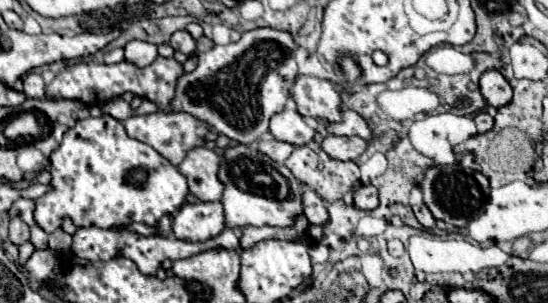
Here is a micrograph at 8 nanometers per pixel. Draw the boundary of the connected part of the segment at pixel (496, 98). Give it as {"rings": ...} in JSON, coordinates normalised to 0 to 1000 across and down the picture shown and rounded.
{"rings":[[[887,234],[876,261],[876,300],[891,347],[920,353],[934,333],[934,287],[912,234]]]}

